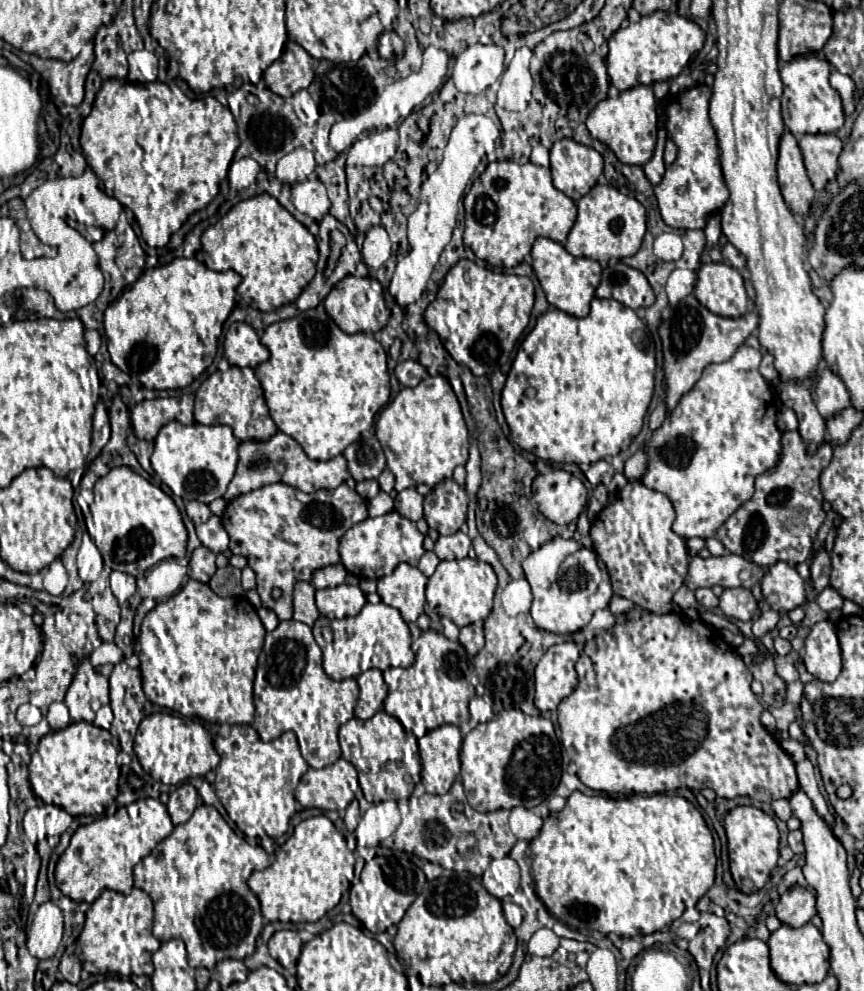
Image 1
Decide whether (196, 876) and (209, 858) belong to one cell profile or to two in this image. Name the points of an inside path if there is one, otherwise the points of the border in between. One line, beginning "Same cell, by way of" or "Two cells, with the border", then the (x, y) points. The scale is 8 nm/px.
Same cell, by way of (194, 862)

